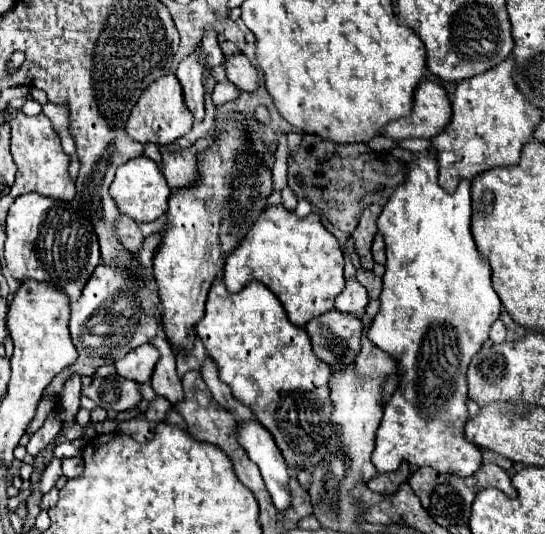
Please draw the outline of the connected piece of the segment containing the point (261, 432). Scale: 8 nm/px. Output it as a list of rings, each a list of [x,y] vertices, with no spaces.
[[[249,420],[241,424],[237,430],[237,436],[241,446],[249,454],[249,458],[259,466],[275,508],[279,512],[285,512],[291,506],[289,468],[275,440],[257,420]]]

